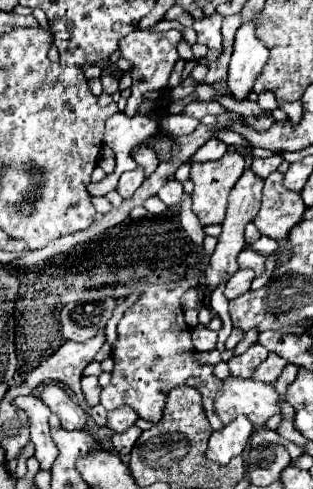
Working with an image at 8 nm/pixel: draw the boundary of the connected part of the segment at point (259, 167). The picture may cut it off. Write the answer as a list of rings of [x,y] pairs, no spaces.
[[[271,155],[271,157],[267,157],[267,159],[255,159],[253,161],[253,165],[251,165],[251,169],[259,175],[259,177],[267,177],[269,173],[273,173],[279,165],[283,163],[283,157],[281,155]]]

